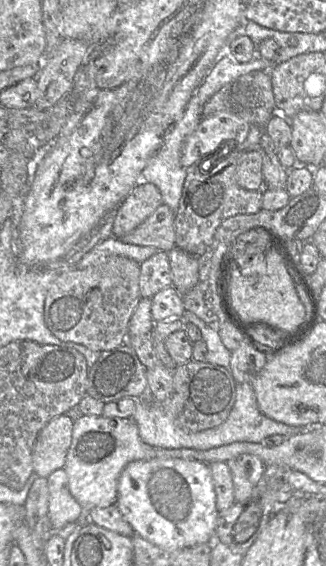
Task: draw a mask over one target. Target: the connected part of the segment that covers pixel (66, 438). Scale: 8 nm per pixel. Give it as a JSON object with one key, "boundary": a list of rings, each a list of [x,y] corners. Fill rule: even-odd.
{"boundary":[[[60,415],[39,432],[32,450],[33,472],[37,476],[47,478],[53,471],[64,467],[72,441],[73,424],[74,421],[70,417]]]}

